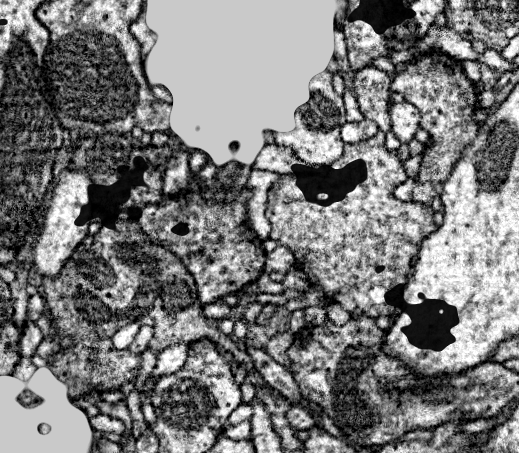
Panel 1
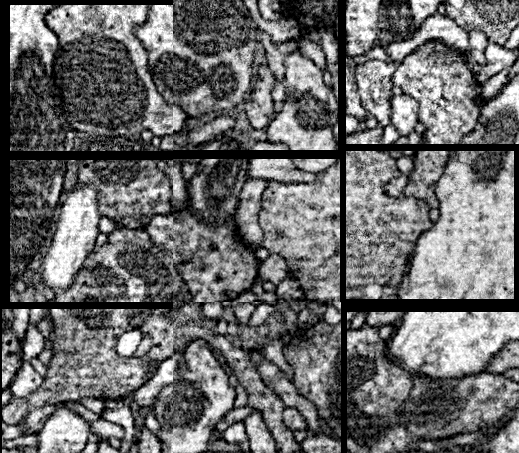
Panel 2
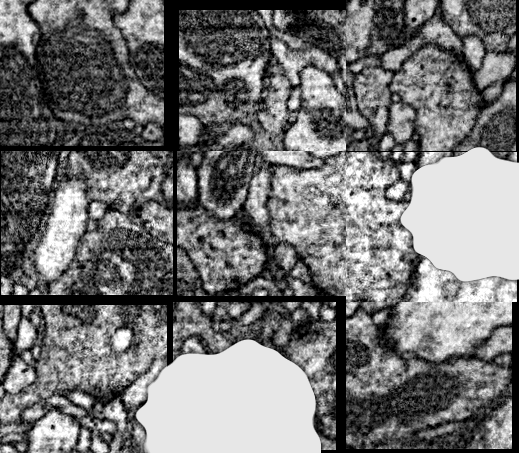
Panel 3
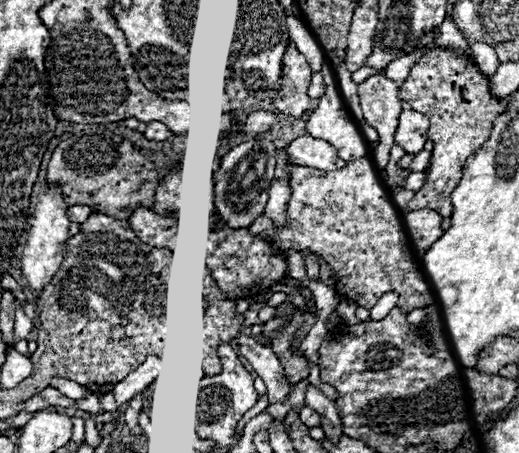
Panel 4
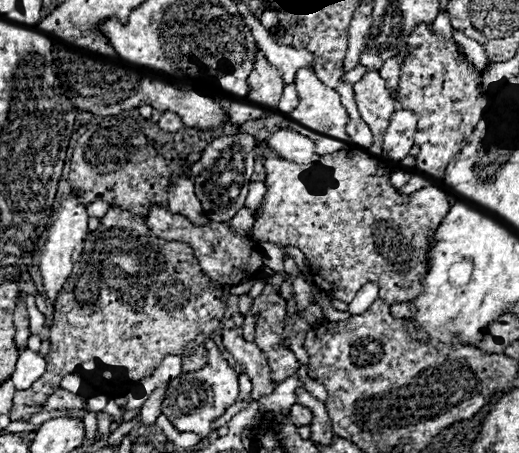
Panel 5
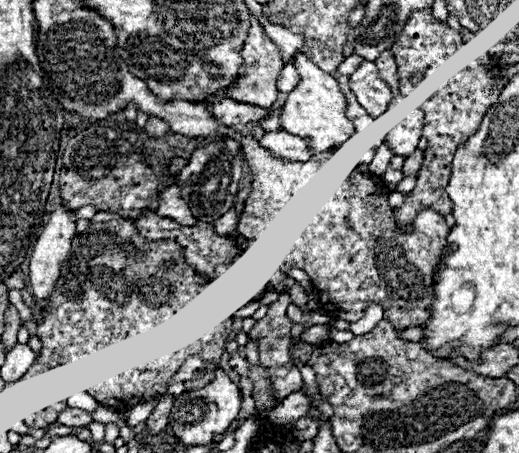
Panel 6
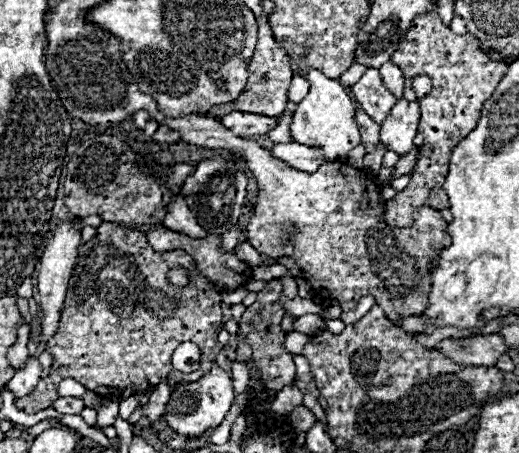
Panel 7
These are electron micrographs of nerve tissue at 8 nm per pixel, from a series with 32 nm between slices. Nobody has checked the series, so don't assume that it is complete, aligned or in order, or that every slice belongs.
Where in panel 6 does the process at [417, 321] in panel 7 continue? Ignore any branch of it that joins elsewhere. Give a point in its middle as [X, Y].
[415, 334]

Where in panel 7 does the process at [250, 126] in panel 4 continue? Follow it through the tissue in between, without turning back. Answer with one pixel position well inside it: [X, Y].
[243, 124]

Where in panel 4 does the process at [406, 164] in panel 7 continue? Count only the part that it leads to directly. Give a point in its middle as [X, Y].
[420, 164]

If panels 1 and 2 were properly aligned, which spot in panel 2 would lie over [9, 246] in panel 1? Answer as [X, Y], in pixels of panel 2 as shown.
[18, 255]

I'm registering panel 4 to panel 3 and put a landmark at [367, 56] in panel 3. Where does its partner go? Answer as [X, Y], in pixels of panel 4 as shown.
[372, 64]

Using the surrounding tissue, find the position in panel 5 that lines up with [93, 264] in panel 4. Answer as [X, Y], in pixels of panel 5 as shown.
[109, 259]

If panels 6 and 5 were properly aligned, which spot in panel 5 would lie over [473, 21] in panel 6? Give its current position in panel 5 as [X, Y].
[476, 31]

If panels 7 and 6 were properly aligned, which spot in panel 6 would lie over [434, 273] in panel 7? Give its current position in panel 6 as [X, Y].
[442, 284]

